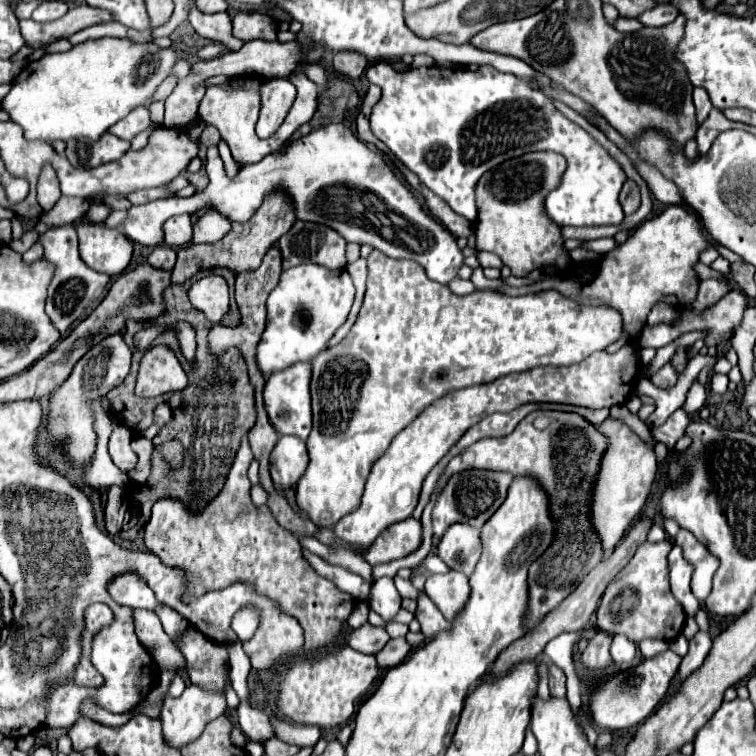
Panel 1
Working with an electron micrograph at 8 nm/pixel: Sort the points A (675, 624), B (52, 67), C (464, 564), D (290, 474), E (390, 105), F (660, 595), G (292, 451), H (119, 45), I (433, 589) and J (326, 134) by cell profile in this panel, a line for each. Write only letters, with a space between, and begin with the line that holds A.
A F
B H
C
D G
E
I
J

